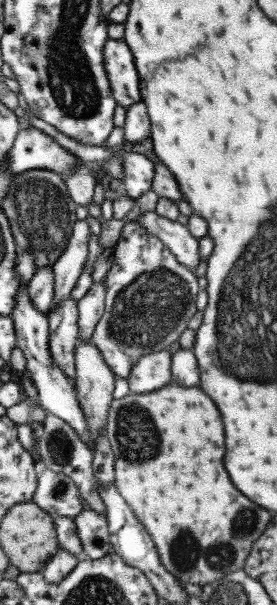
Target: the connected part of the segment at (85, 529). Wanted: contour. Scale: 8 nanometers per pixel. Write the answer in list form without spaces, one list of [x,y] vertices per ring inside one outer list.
[[[87,504],[87,509],[83,509],[74,521],[84,545],[84,557],[95,560],[113,553],[108,518],[105,514],[93,511]]]

